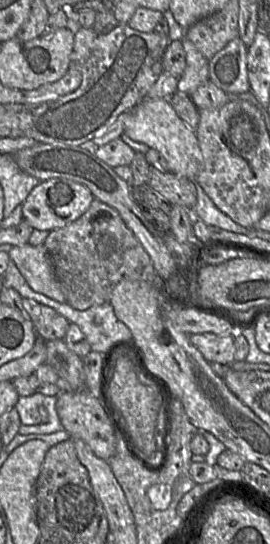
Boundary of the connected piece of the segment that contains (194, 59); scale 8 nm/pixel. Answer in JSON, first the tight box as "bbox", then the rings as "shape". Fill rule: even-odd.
{"bbox":[177,36,209,95],"shape":[[[185,36],[181,40],[186,53],[186,67],[178,78],[177,91],[191,95],[199,86],[209,81],[208,61]]]}

